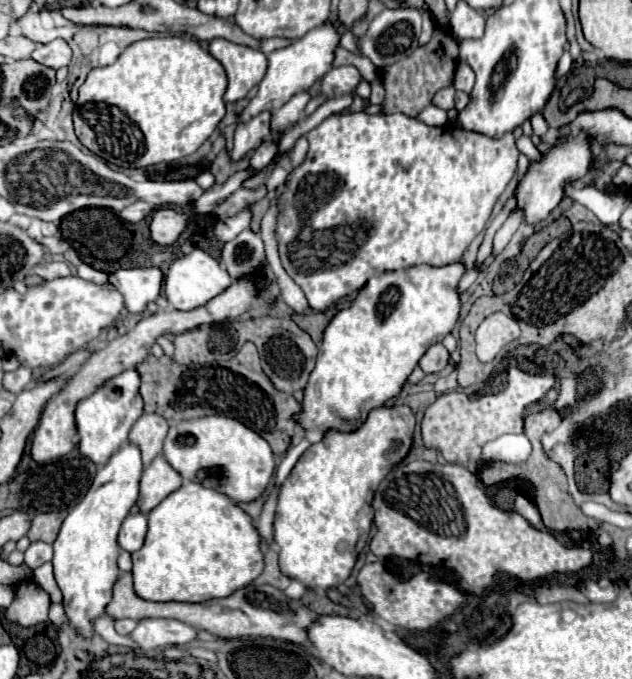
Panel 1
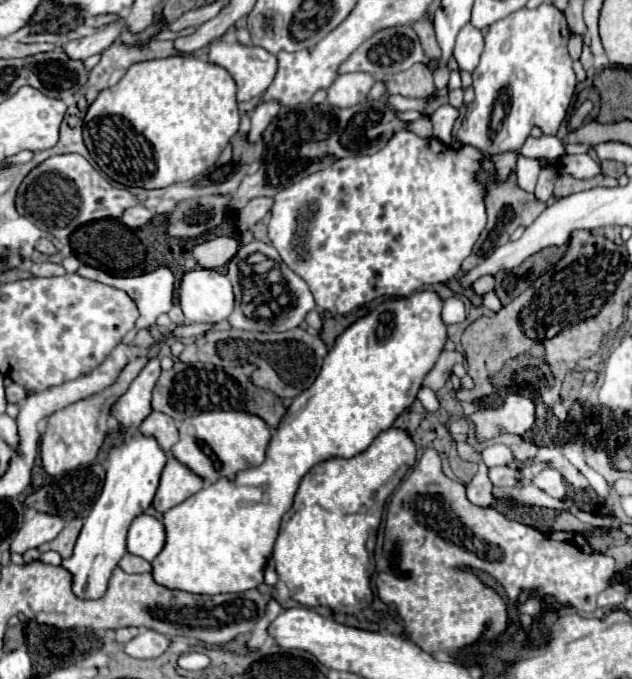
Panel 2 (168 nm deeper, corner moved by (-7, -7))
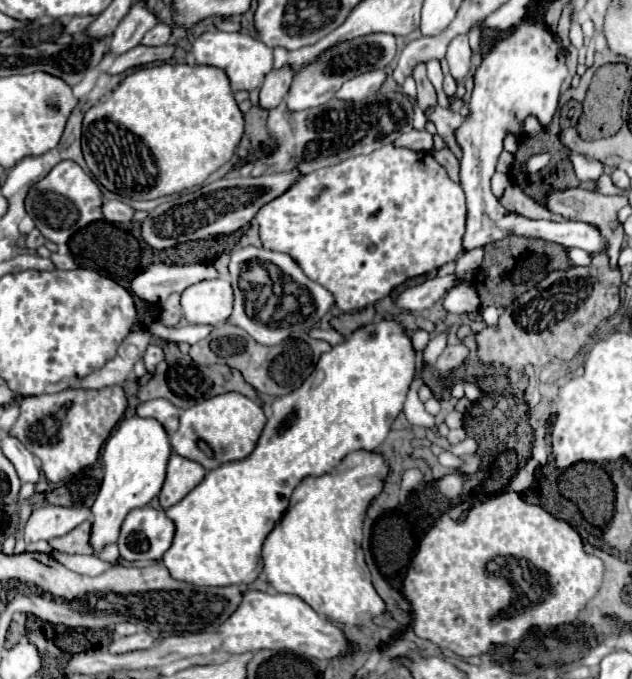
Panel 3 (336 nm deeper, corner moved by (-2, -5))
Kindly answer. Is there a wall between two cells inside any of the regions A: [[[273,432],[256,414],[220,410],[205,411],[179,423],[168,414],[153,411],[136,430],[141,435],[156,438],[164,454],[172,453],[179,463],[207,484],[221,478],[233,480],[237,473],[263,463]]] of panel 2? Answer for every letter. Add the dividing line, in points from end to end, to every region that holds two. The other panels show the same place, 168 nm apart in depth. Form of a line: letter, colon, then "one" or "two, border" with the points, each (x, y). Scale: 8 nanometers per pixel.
A: two, border (178, 423), (178, 437), (171, 448), (172, 452)

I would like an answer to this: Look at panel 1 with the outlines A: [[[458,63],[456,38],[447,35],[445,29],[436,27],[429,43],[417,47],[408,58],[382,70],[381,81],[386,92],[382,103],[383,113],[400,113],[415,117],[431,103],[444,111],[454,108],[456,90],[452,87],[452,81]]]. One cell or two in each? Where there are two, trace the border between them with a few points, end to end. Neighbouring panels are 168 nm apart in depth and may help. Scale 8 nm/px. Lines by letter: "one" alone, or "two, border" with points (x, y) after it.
A: two, border (451, 85), (439, 88), (432, 95), (432, 102)

